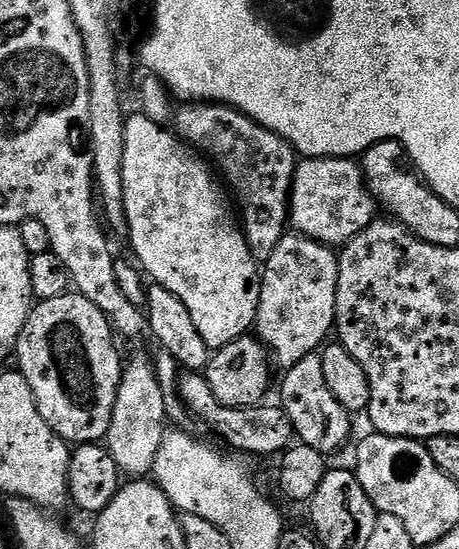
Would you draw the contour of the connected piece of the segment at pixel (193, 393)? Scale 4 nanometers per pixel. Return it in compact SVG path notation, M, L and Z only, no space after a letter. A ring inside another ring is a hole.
M199 371L184 372L179 378L177 392L185 403L188 414L194 420L196 417L197 420L204 421L221 440L228 441L233 447L231 449L238 451L240 454L256 453L259 457L271 457L274 453L276 455L282 454L292 444L291 420L287 410L278 404L275 404L275 406L260 403L250 405L244 409L225 407L221 403L217 403L206 376ZM237 449L240 449L240 451Z

